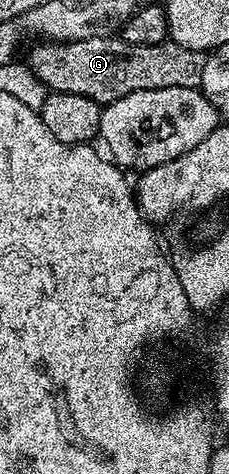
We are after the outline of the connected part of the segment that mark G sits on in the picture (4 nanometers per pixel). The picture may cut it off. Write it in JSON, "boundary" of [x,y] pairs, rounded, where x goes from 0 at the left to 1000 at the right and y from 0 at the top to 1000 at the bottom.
{"boundary":[[[524,76],[415,78],[293,91],[162,91],[127,112],[118,135],[144,156],[236,196],[380,200],[380,209],[454,226],[559,196],[712,184],[873,181],[895,112],[782,99],[725,82],[686,95],[576,95]]]}

